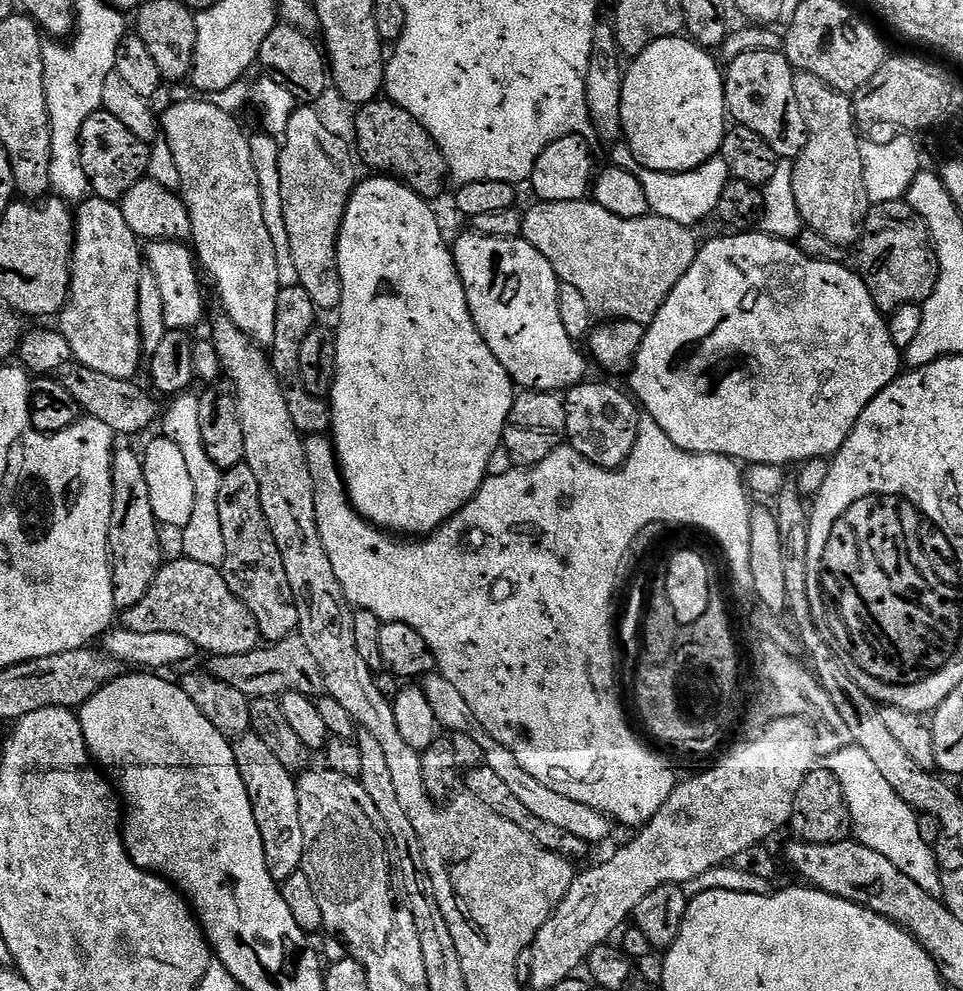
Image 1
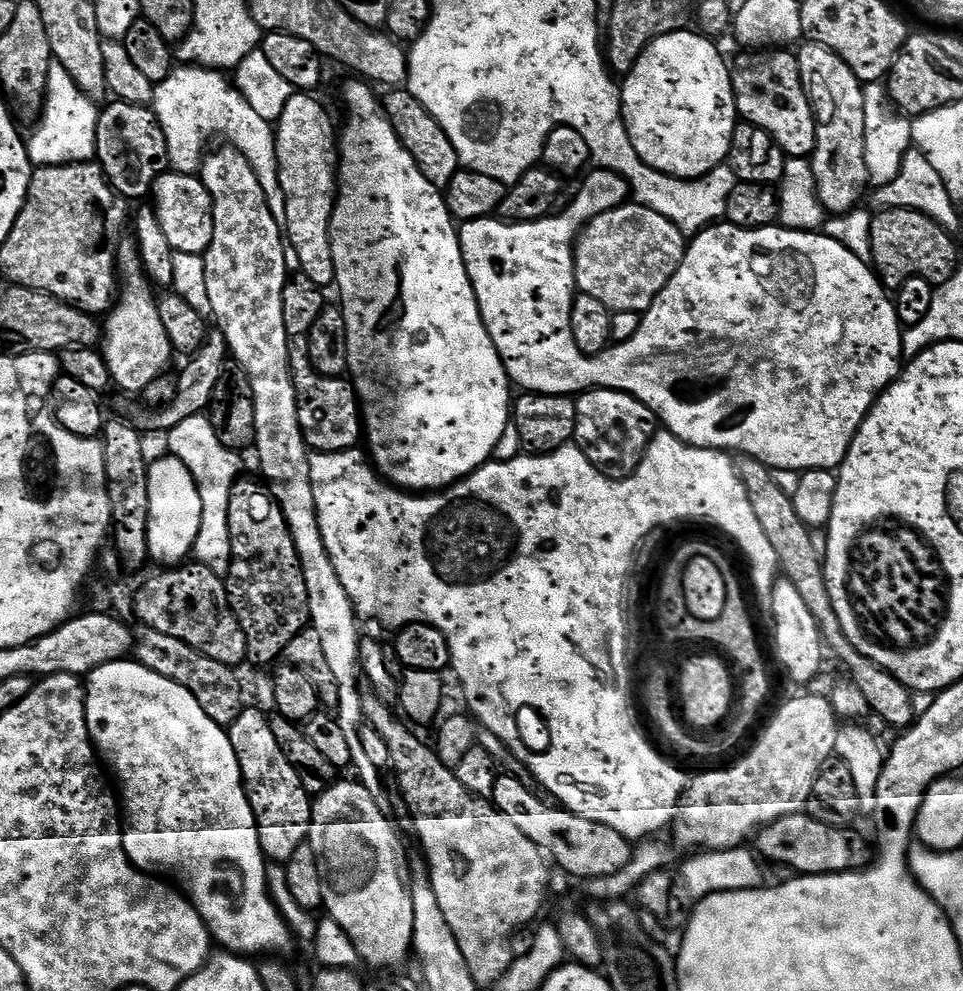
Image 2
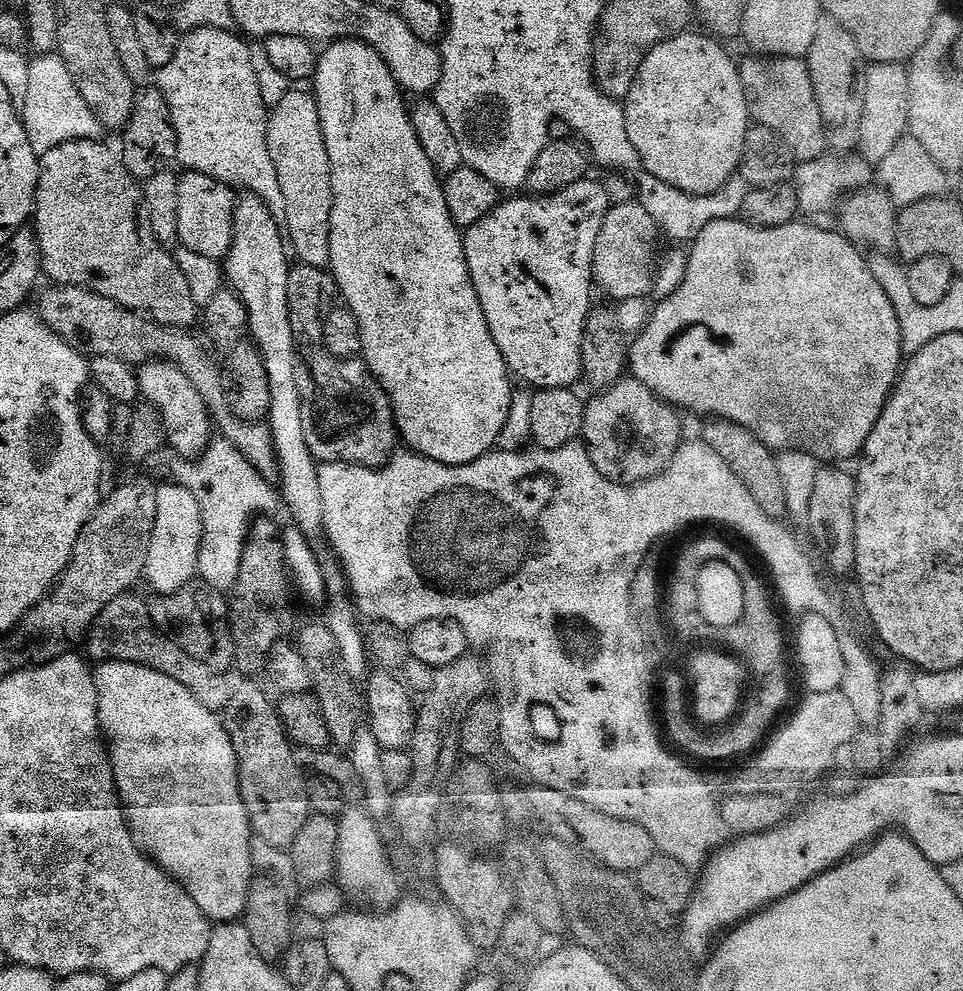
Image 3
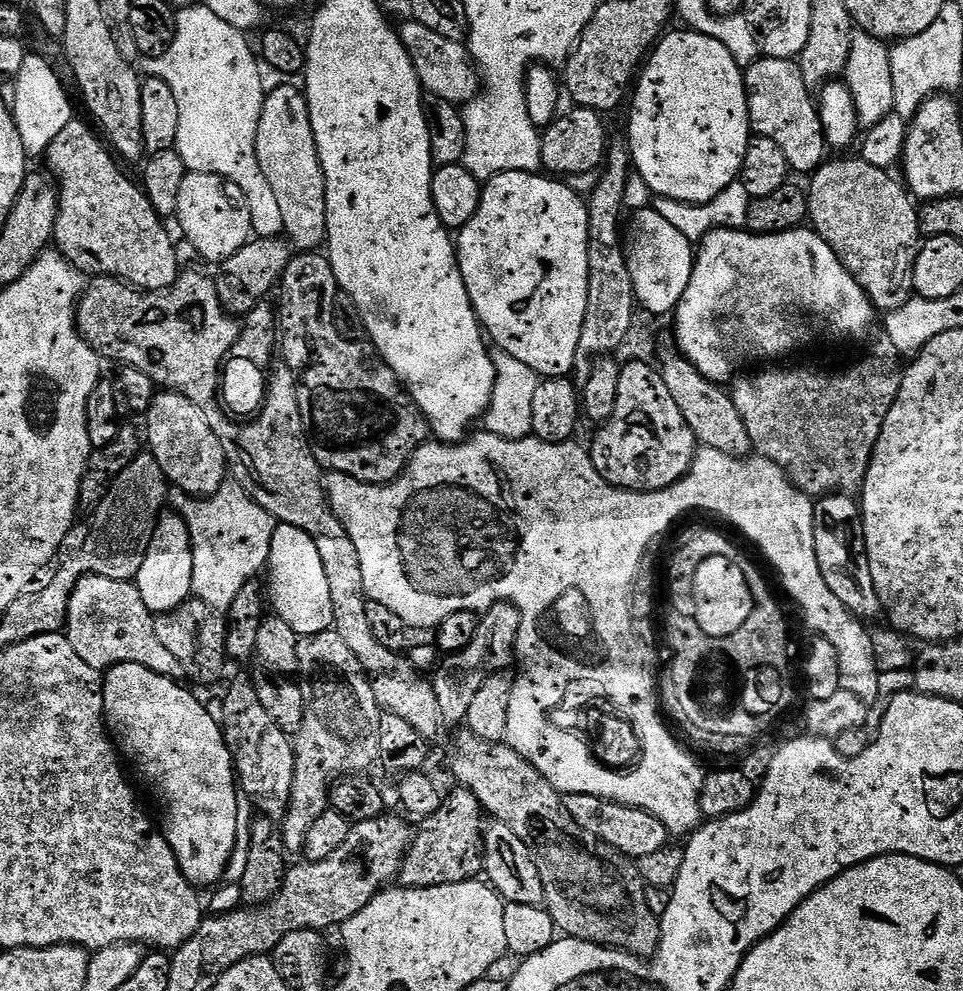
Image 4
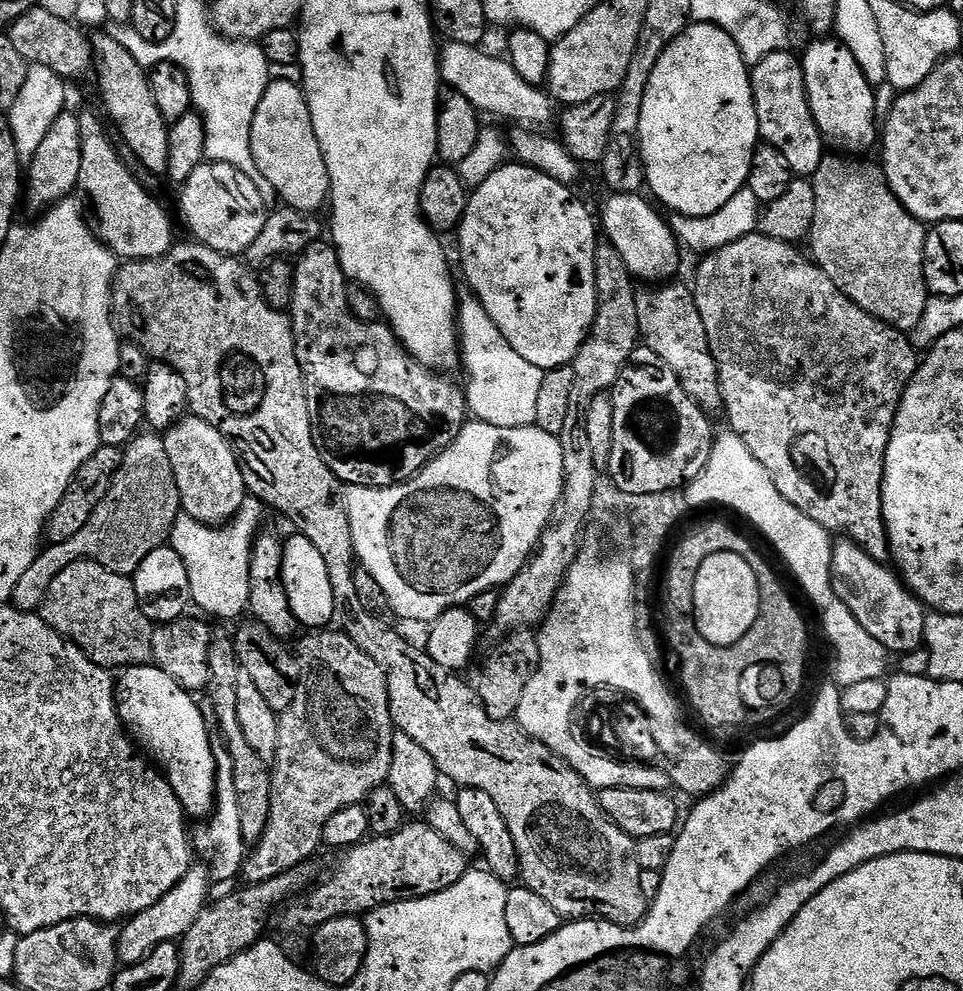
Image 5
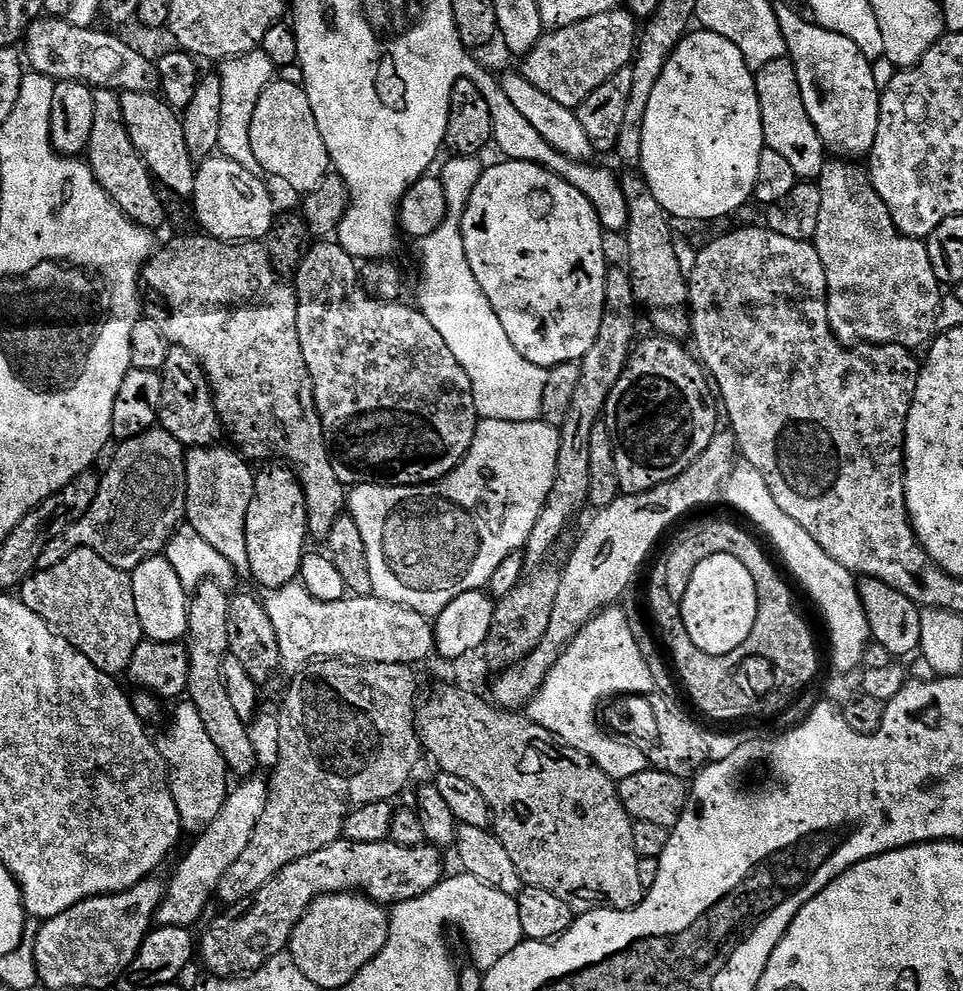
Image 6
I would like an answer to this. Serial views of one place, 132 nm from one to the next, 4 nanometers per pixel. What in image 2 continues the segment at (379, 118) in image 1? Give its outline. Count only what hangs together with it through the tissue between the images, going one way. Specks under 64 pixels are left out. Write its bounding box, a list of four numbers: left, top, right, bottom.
[382,86,461,189]

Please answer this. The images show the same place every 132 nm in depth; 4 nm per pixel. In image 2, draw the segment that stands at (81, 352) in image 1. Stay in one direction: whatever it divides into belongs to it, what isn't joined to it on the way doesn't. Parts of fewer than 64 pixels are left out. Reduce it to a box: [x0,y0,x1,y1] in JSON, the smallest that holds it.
[102,239,174,394]

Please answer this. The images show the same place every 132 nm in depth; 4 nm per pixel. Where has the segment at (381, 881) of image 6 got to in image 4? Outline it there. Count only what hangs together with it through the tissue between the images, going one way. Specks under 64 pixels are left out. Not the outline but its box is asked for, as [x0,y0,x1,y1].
[398,787,484,888]

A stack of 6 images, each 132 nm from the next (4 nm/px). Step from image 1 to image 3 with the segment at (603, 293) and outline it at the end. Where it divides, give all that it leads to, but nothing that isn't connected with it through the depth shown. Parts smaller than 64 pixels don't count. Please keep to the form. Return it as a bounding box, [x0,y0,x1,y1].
[592,203,660,300]

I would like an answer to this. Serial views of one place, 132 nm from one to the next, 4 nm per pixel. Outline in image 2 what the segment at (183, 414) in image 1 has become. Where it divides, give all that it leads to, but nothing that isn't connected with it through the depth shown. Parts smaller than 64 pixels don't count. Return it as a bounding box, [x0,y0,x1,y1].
[166,414,242,577]

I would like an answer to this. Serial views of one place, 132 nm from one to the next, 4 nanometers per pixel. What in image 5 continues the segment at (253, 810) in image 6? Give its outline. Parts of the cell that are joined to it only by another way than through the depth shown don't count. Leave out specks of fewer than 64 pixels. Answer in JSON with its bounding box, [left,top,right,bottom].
[118,863,214,966]

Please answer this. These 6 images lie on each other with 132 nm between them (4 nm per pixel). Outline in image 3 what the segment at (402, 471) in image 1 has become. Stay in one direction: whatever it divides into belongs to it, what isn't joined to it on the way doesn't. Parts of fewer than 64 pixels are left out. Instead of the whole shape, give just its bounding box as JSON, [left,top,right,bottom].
[314,40,514,464]

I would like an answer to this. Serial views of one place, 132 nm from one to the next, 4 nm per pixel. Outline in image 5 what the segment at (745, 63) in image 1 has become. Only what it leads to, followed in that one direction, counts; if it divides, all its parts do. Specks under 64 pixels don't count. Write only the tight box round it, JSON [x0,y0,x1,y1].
[751,51,826,178]

